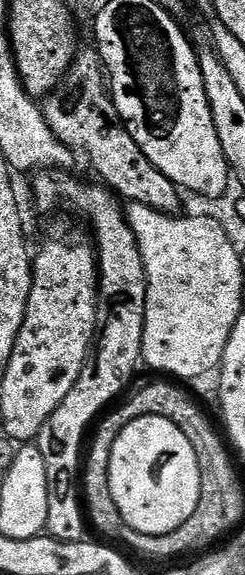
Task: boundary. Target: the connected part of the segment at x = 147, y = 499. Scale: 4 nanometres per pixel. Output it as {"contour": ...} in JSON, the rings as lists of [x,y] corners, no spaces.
{"contour":[[[161,416],[138,417],[123,428],[113,444],[106,472],[117,512],[121,512],[125,524],[143,538],[165,536],[181,528],[181,524],[193,516],[201,496],[197,452],[193,452],[193,444],[189,444],[185,432]]]}

